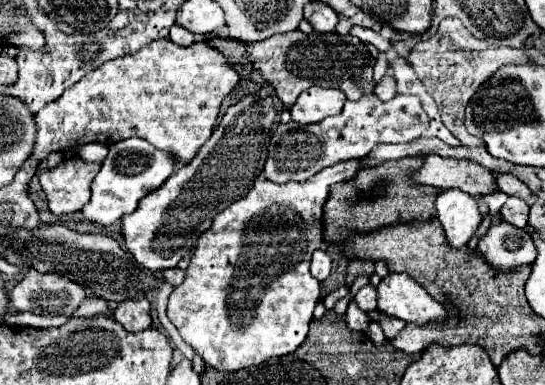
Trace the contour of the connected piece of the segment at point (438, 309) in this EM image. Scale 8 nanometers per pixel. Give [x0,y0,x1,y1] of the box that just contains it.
[378,274,444,322]

